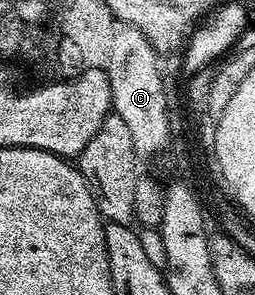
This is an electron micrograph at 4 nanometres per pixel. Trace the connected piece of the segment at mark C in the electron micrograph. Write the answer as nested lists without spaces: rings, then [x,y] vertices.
[[[111,18],[113,25],[113,33],[110,34],[108,40],[102,42],[102,52],[98,52],[92,60],[89,69],[104,72],[104,76],[108,76],[108,84],[112,88],[112,100],[114,101],[112,110],[120,116],[120,120],[124,120],[124,124],[128,124],[129,130],[132,131],[132,144],[134,151],[137,152],[139,159],[146,160],[149,154],[160,155],[170,145],[169,134],[169,116],[171,107],[166,104],[166,86],[162,83],[162,72],[158,68],[160,55],[158,51],[152,48],[152,44],[144,36],[144,32],[140,32],[132,24],[128,24],[119,18]]]

